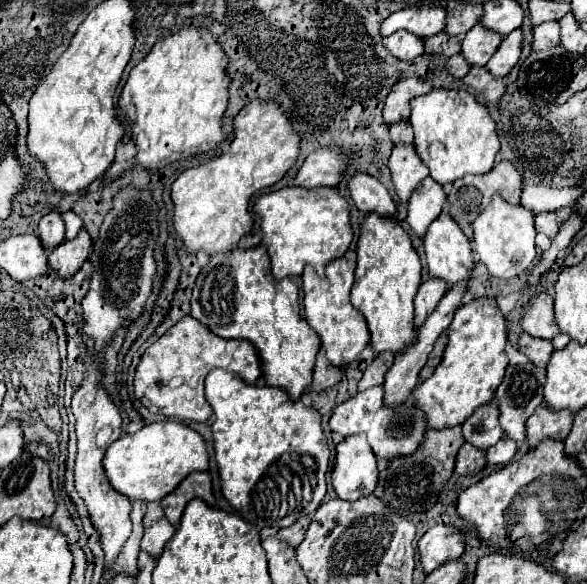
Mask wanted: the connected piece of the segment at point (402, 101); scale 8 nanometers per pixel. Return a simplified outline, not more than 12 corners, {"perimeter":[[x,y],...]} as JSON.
{"perimeter":[[420,79],[398,81],[384,103],[384,123],[408,121],[410,99],[432,87]]}

